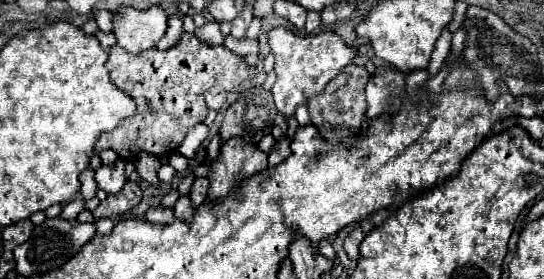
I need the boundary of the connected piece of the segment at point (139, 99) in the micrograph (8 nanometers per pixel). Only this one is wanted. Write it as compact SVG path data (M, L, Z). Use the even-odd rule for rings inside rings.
M187 32L177 46L169 50L151 48L149 52L133 56L121 46L113 46L107 54L107 70L113 84L135 98L137 112L115 130L103 134L95 144L95 154L101 150L115 150L123 160L135 160L139 152L149 152L157 158L173 154L187 136L187 130L205 120L207 106L203 94L215 84L233 92L251 76L251 66L245 58L229 52L225 46L203 44L195 34Z

